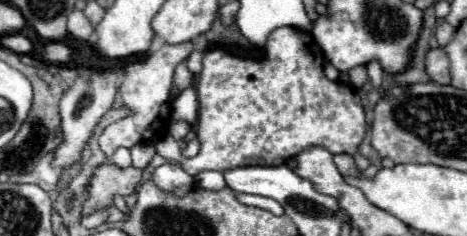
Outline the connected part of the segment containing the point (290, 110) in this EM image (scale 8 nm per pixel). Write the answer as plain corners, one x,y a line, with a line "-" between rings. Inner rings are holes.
277,28
269,34
263,46
265,56
261,60
253,58
233,58
229,52
211,48
203,54
203,70
197,74
197,100
199,100
199,122
195,124
195,134
201,144
199,154
181,160
181,168
197,176
203,170
233,170
239,166
281,166
287,158
293,158
313,146
323,146
331,154
351,154
357,166
365,170
369,160
357,154
357,148
367,132
365,110
361,96
355,88
345,82
333,82
323,74
323,54
315,44
313,36
299,28

